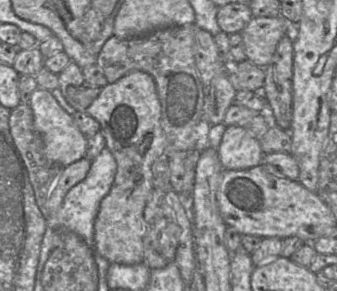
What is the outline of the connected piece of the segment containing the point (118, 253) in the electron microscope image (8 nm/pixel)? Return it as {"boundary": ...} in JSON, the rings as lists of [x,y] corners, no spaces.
{"boundary":[[[72,61],[58,77],[59,89],[67,102],[99,122],[106,148],[117,162],[113,184],[102,199],[94,221],[93,250],[110,264],[140,263],[144,254],[143,238],[147,232],[144,211],[156,191],[152,165],[167,149],[156,83],[146,72],[131,71],[103,88],[93,87],[85,80],[82,68]]]}

